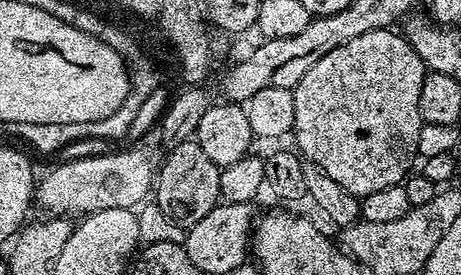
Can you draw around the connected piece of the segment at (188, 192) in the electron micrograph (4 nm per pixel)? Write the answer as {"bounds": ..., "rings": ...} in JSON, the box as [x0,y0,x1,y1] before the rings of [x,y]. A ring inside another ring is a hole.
{"bounds":[153,141,220,229],"rings":[[[195,141],[179,143],[166,152],[167,160],[158,168],[153,184],[153,202],[166,217],[184,229],[197,225],[220,202],[220,168],[205,155]]]}

